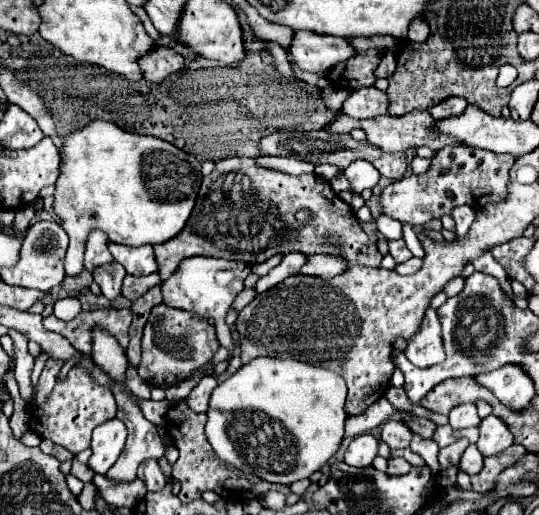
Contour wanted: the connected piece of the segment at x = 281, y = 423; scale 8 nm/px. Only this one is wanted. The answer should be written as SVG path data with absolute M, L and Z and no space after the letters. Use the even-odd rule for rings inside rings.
M255 358L247 366L241 366L235 376L221 382L213 390L205 434L215 454L223 462L273 484L291 484L301 478L309 478L313 472L321 470L341 448L347 418L345 398L347 386L337 372L291 358Z

